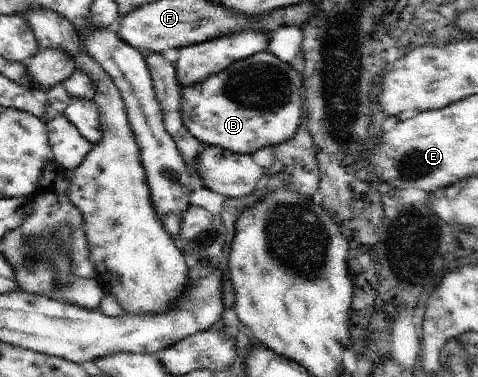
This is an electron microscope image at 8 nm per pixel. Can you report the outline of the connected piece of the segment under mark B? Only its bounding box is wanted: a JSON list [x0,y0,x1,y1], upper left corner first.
[181,52,304,155]

